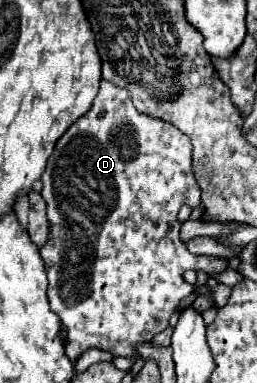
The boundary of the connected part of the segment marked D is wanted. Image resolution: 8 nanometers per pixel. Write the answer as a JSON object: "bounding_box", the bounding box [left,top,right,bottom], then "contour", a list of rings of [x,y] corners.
{"bounding_box":[41,80,229,362],"contour":[[[101,80],[101,90],[93,102],[93,106],[89,108],[87,114],[83,114],[55,144],[55,150],[47,162],[47,168],[41,176],[43,182],[43,192],[41,196],[47,202],[47,218],[49,218],[49,242],[41,248],[41,256],[45,262],[45,270],[47,270],[47,278],[49,278],[49,288],[47,288],[47,298],[51,304],[51,310],[61,318],[61,322],[67,328],[67,340],[65,340],[65,352],[69,356],[71,362],[75,362],[79,358],[81,352],[89,350],[89,348],[99,348],[105,352],[111,352],[113,356],[125,356],[131,360],[137,360],[137,348],[143,342],[151,342],[153,336],[157,336],[159,332],[163,332],[169,326],[169,318],[171,314],[177,310],[177,306],[193,292],[193,286],[187,284],[183,280],[183,272],[195,268],[195,271],[202,270],[208,274],[218,273],[227,266],[229,262],[223,258],[211,258],[211,256],[195,256],[187,250],[187,246],[179,240],[179,228],[181,222],[177,220],[177,210],[183,204],[189,206],[201,206],[201,190],[195,182],[193,170],[191,170],[191,140],[177,130],[173,124],[147,116],[143,112],[139,112],[133,102],[131,96],[125,88],[119,88],[117,84],[111,84],[109,80]]]}

